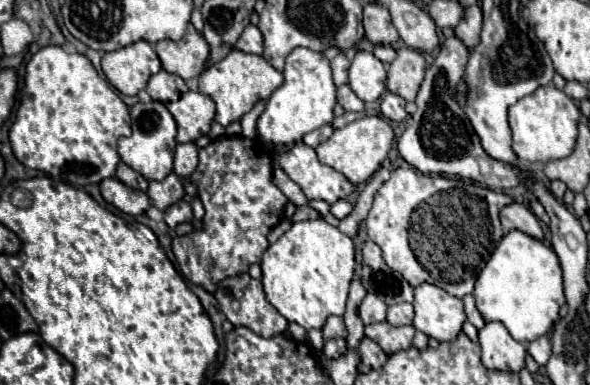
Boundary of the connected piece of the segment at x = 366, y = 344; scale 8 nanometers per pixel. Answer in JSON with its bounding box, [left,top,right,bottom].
[358,337,388,369]

